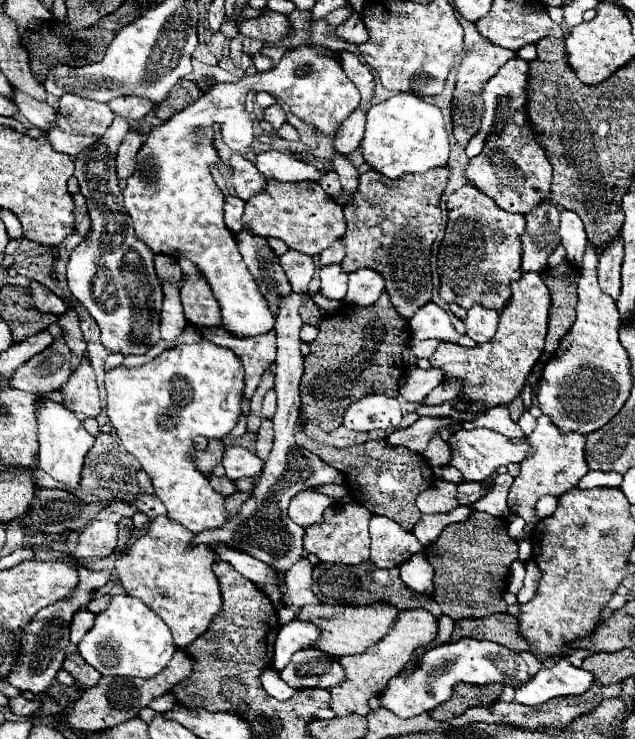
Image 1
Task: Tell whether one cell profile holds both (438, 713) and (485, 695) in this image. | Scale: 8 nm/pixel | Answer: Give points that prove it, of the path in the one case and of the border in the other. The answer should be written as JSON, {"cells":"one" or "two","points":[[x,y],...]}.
{"cells":"one","points":[[462,700]]}

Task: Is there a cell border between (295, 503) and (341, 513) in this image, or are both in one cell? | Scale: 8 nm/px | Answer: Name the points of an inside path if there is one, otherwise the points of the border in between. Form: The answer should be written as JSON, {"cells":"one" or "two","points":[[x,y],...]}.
{"cells":"two","points":[[305,529],[308,525],[316,524],[322,521],[322,517],[323,514],[326,512],[326,509],[330,507],[332,503],[335,502]]}

